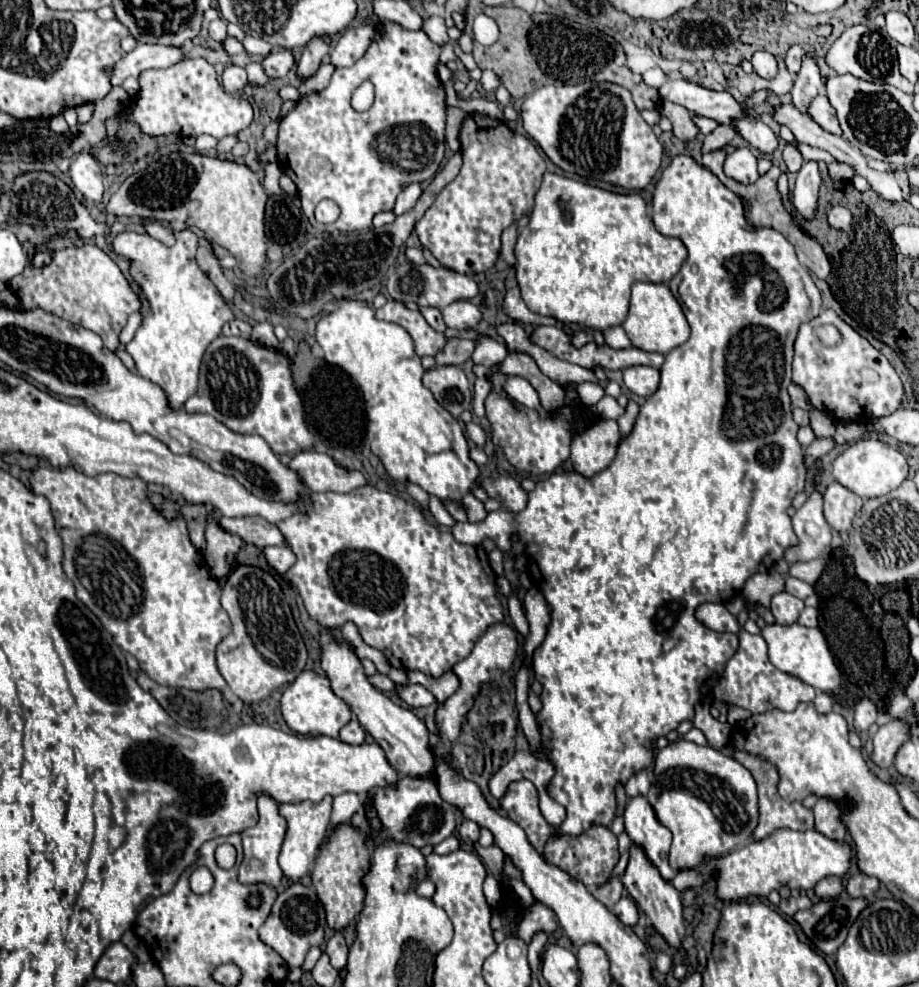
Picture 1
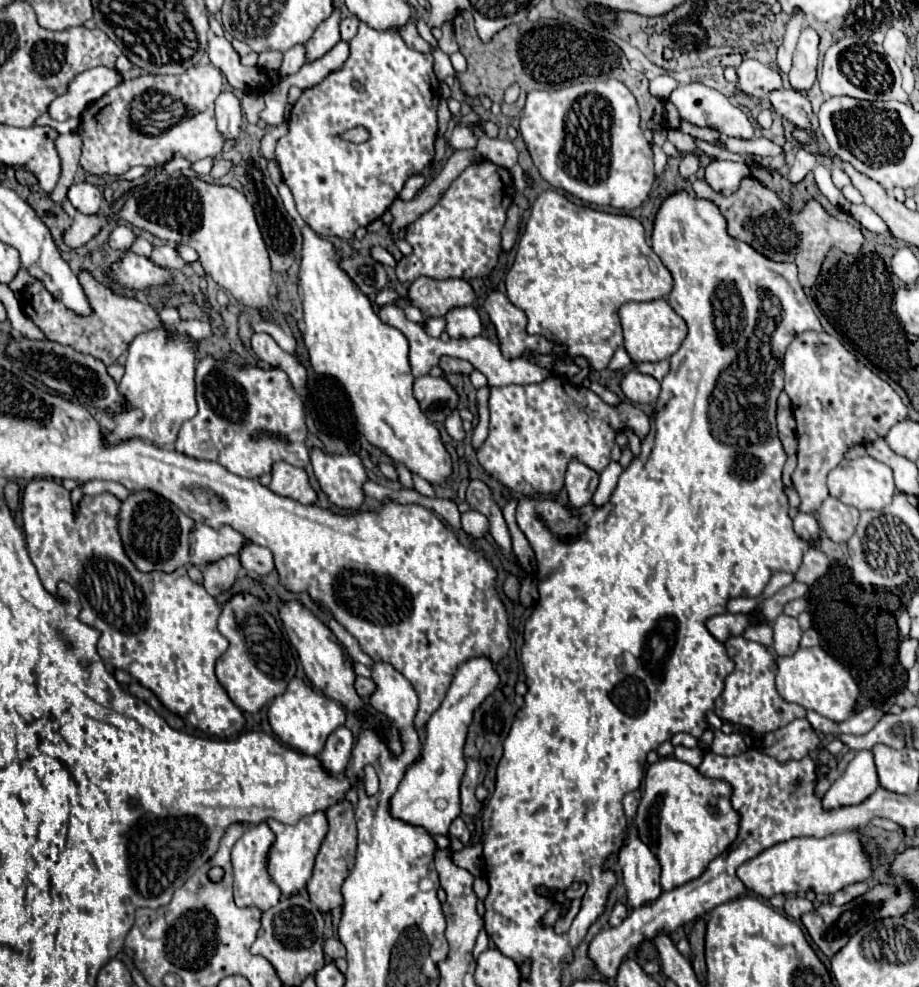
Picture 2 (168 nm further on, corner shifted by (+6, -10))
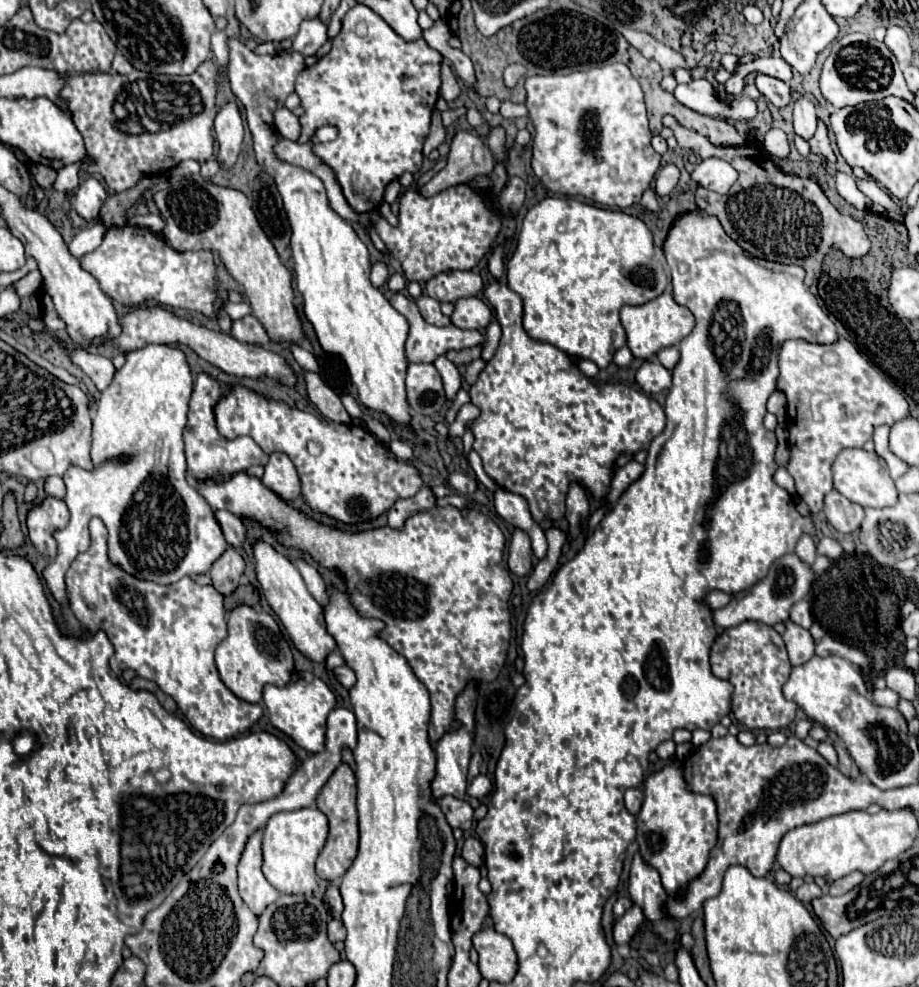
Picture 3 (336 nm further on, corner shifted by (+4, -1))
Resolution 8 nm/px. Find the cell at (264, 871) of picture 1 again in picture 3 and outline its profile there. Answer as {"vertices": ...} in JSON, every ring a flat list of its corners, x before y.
{"vertices":[[254,831,244,847,244,853,238,863,238,889,244,903,260,915,270,903,274,903,280,893,276,887,272,887,266,877,262,875,262,831]]}

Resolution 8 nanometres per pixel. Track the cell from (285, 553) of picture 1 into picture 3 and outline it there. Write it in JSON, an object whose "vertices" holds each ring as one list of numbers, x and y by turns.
{"vertices":[[216,511,216,519,226,535,228,545,234,549,242,549,248,541,248,533,246,533,244,523,236,515,232,515,230,511]]}

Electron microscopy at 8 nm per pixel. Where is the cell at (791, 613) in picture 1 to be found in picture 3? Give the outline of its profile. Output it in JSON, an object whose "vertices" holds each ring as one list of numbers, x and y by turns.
{"vertices":[[786,619,784,625,786,625,786,631,782,633,782,639,784,639,786,651,790,655,790,663,792,665,804,663,806,659,810,659,810,655,814,655,814,639,812,639,810,631,790,619]]}

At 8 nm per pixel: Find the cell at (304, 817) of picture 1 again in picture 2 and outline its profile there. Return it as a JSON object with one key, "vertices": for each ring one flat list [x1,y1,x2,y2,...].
{"vertices":[[314,812,310,816,300,818,296,824,280,824,278,820,266,820,270,830,274,832,274,842,272,848,268,850,268,874,270,880,280,888,284,896,292,896,298,890,306,888,312,868,314,868,314,858,320,850,320,844,328,832,328,822,324,812]]}

